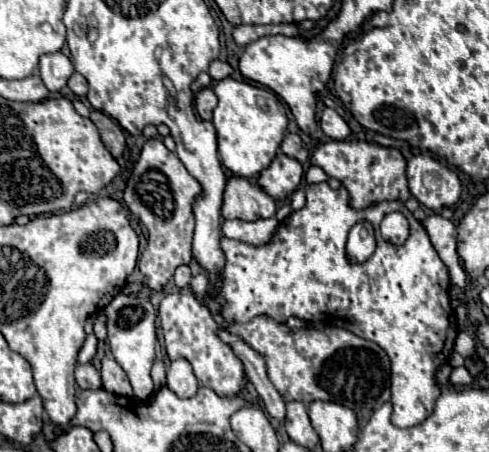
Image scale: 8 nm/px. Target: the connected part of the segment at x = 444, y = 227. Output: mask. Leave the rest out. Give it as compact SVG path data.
M428 216L422 224L432 240L432 246L436 248L440 258L446 262L446 266L450 270L452 284L464 288L466 272L460 266L460 260L456 254L456 226L442 216Z

